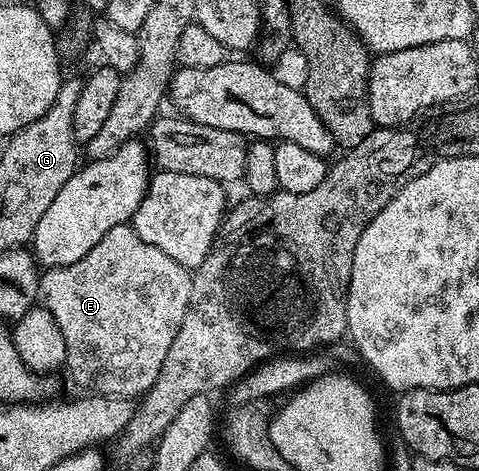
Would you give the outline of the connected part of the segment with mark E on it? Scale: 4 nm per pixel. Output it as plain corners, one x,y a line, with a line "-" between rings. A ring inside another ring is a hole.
125,224
118,228
110,228
110,232
106,232
106,236
102,236
102,240
98,240
98,244
94,244
94,248
86,252
86,256
82,256
82,260
69,266
54,266
45,269
40,276
38,302
50,312
50,316
54,316
54,320
58,320
58,328
62,328
62,340
66,340
66,352
68,353
66,370
72,373
74,381
80,386
85,386
85,391
93,394
136,400
152,387
154,380
158,380
158,372
162,372
162,360
166,360
166,352
170,352
170,344
174,344
174,336
178,336
178,328
182,328
182,320
190,304
191,291
192,274
190,271
182,264
178,264
178,260
170,260
166,252
154,248
154,244
146,244
146,240
142,240
142,236
134,232
132,225

